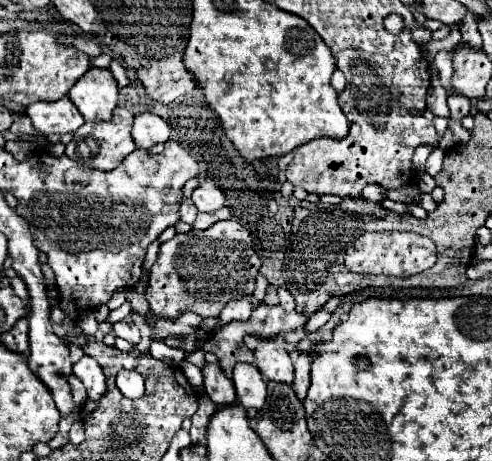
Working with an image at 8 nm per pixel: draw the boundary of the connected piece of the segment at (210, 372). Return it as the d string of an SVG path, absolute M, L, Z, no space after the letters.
M206 365L202 369L202 375L204 375L204 391L214 403L218 403L220 407L228 407L236 401L236 389L232 381L220 371L220 367Z

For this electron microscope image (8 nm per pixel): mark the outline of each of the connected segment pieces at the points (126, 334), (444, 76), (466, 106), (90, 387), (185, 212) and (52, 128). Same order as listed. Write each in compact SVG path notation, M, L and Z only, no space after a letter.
M126 317L126 319L118 321L118 323L114 325L114 335L130 341L132 345L138 345L138 343L140 343L140 329L134 325L132 317Z
M438 51L434 57L434 65L438 67L440 81L446 89L448 89L448 83L452 79L452 55L454 55L454 51Z
M450 95L448 97L448 107L450 107L450 119L460 123L460 119L466 117L468 111L470 111L470 101L462 95Z
M84 355L78 363L74 363L72 369L74 369L74 375L84 383L86 393L88 393L88 399L98 401L100 397L104 397L104 393L108 389L106 377L104 377L100 365L92 357Z
M184 199L182 201L182 205L180 205L180 219L184 221L184 223L194 223L194 219L196 219L196 213L198 213L198 209L192 205L192 201L190 199Z
M68 97L54 103L38 101L34 105L28 105L26 113L32 119L34 129L44 135L74 133L84 123L84 117L72 105L72 101L68 101Z

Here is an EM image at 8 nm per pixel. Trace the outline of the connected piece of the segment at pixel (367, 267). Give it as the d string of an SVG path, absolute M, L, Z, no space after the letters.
M382 231L366 232L354 241L346 251L344 265L352 273L372 273L372 275L392 275L392 277L412 277L430 269L436 263L436 245L432 239L412 232Z

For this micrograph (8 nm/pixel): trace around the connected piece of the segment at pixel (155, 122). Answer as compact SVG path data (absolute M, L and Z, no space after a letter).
M140 113L134 117L132 139L138 149L150 149L156 143L166 143L170 139L170 125L154 113Z

